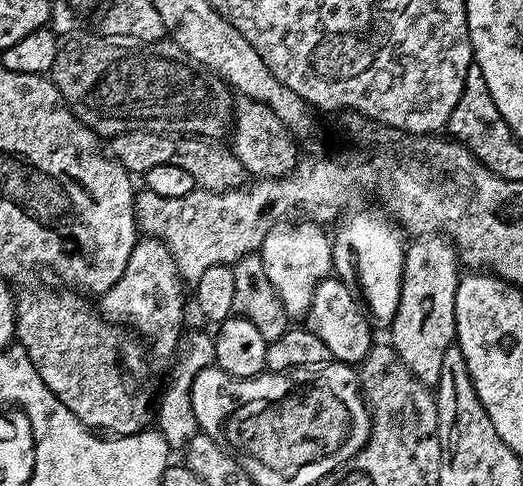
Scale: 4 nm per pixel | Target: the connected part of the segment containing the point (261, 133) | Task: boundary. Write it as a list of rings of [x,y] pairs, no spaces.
[[[238,97],[233,107],[231,138],[232,134],[233,157],[240,160],[246,175],[250,177],[262,179],[288,176],[297,164],[299,149],[293,142],[294,135],[285,127],[283,120],[279,120],[279,116],[267,108],[267,104]]]

